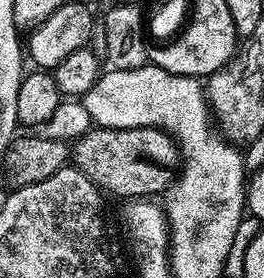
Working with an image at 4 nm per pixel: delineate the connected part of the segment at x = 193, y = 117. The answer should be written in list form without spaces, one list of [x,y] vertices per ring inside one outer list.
[[[150,63],[141,68],[109,69],[81,100],[98,128],[149,127],[170,135],[179,152],[179,169],[191,177],[191,185],[203,185],[207,193],[235,193],[235,197],[246,197],[244,156],[234,144],[218,136],[209,137],[209,110],[198,78],[173,75]]]

